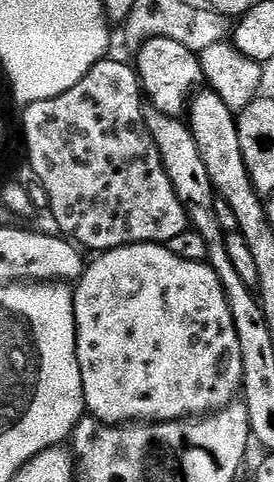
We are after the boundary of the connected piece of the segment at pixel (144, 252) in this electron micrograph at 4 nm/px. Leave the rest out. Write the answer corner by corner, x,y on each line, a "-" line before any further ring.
128,244
122,248
113,248
109,252
102,252
96,257
97,260
88,265
81,279
76,281
73,292
73,309
75,310
75,322
77,323
77,357
79,358
79,370
83,378
83,394
85,395
85,407
88,415
104,420
106,424
123,424
126,422
160,422
163,420
183,420
186,418
196,418
204,416
210,412
218,412
220,408
225,408
234,403
235,397
241,392
241,375
243,374
243,358
239,354
239,338
235,334
235,322
231,322
231,306
227,306
227,298
215,270
210,268
208,263
183,262
171,254
171,250
164,244

